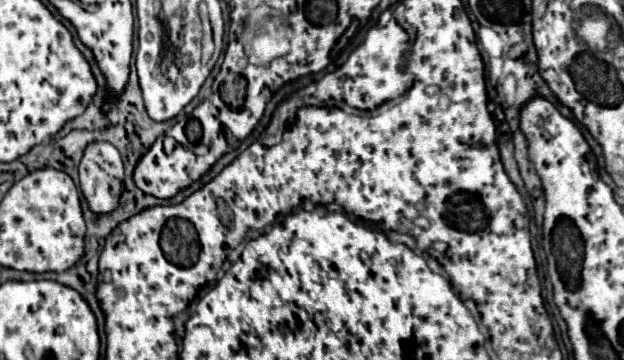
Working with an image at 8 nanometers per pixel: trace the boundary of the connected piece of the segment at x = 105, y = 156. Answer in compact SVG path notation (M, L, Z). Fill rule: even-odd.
M94 141L84 149L78 165L80 189L94 213L110 213L122 193L124 165L118 149L108 141Z

